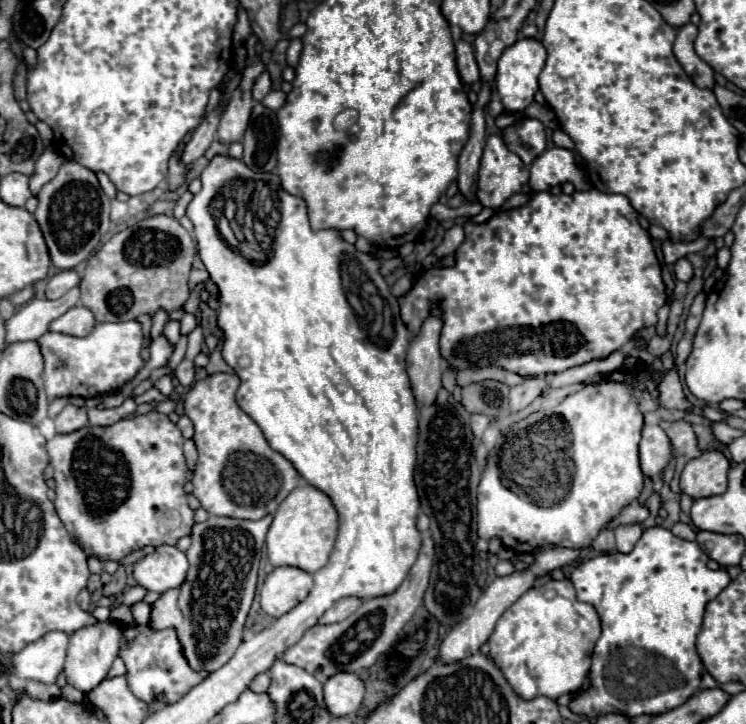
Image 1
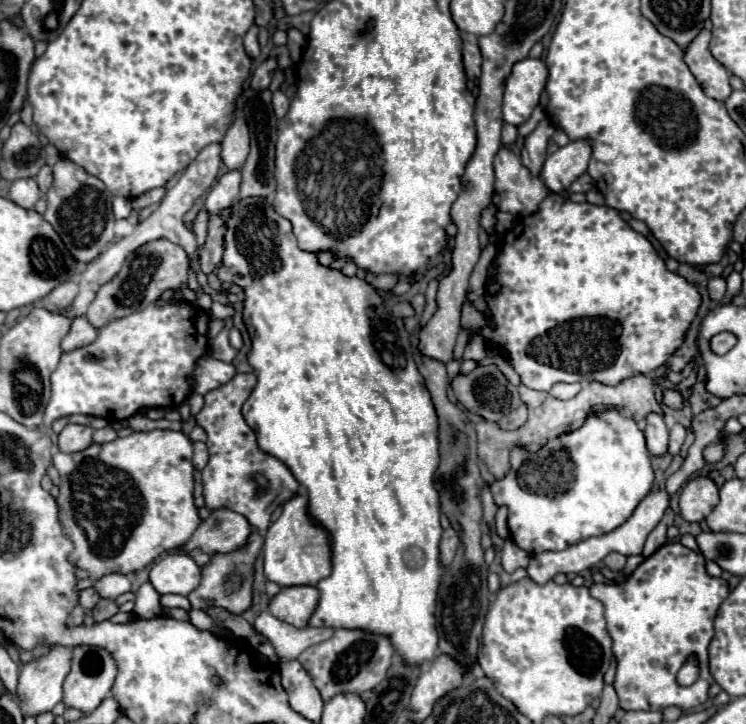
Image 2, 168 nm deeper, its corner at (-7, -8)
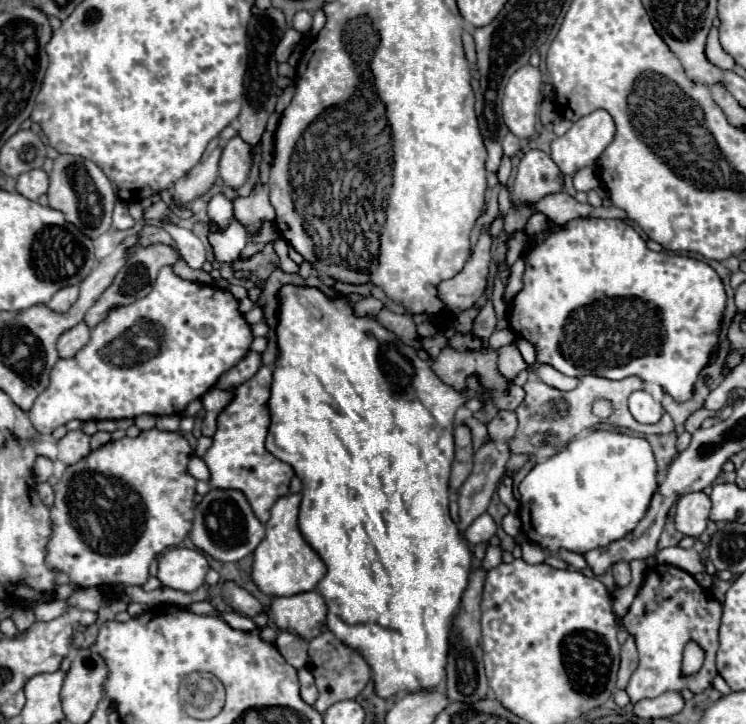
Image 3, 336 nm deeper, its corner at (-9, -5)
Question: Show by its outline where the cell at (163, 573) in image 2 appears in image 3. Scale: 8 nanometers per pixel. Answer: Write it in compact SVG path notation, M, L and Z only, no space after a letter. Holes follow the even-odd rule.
M172 547L162 553L160 563L158 563L158 579L164 587L178 589L178 591L196 591L198 587L204 585L206 571L210 569L206 557L196 551L196 549L184 549L184 547Z

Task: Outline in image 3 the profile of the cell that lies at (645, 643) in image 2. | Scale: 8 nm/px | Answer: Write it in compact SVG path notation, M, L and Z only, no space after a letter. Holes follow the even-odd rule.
M656 565L646 571L646 579L642 589L638 591L628 615L624 617L624 625L628 633L636 637L640 663L630 677L626 687L632 705L640 699L658 697L664 691L688 687L692 693L700 693L710 687L716 665L714 657L718 651L718 627L720 627L722 605L716 599L710 599L706 589L702 589L694 577L682 569L672 565ZM688 641L696 641L704 651L704 665L694 675L682 675L682 653Z

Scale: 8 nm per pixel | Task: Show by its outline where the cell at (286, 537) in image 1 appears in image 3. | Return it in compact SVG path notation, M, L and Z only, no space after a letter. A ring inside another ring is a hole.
M296 493L280 497L274 503L266 523L266 537L254 551L252 581L268 597L290 597L296 593L314 591L318 581L326 575L326 565L298 531L298 505L300 495Z

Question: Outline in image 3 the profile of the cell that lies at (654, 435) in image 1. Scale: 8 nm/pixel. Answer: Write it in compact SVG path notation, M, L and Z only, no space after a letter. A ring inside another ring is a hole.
M644 389L634 391L628 397L628 405L630 405L630 413L640 423L656 423L662 417L662 405L656 403L654 397Z

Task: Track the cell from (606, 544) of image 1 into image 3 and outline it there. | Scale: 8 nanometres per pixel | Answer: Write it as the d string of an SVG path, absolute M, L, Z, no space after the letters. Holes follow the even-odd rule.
M618 563L612 567L612 575L614 575L614 583L616 587L626 587L630 583L630 567L628 563Z

